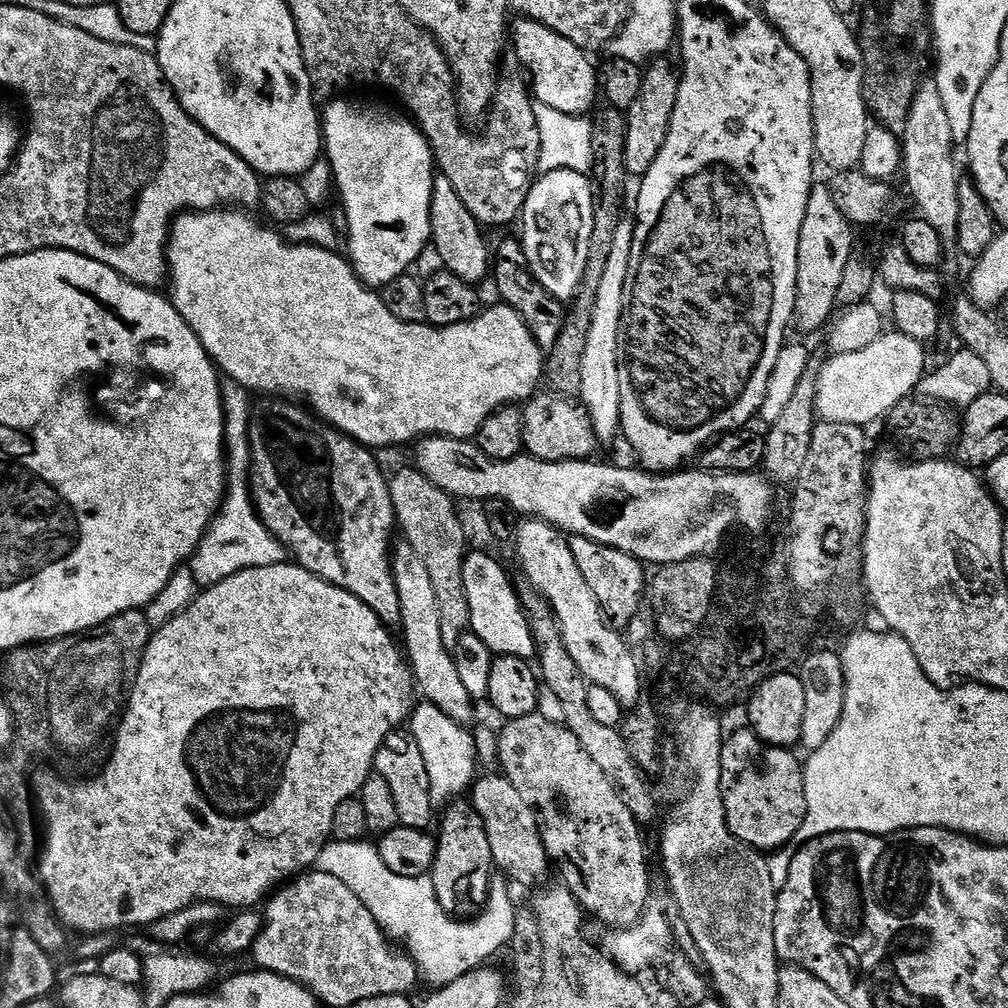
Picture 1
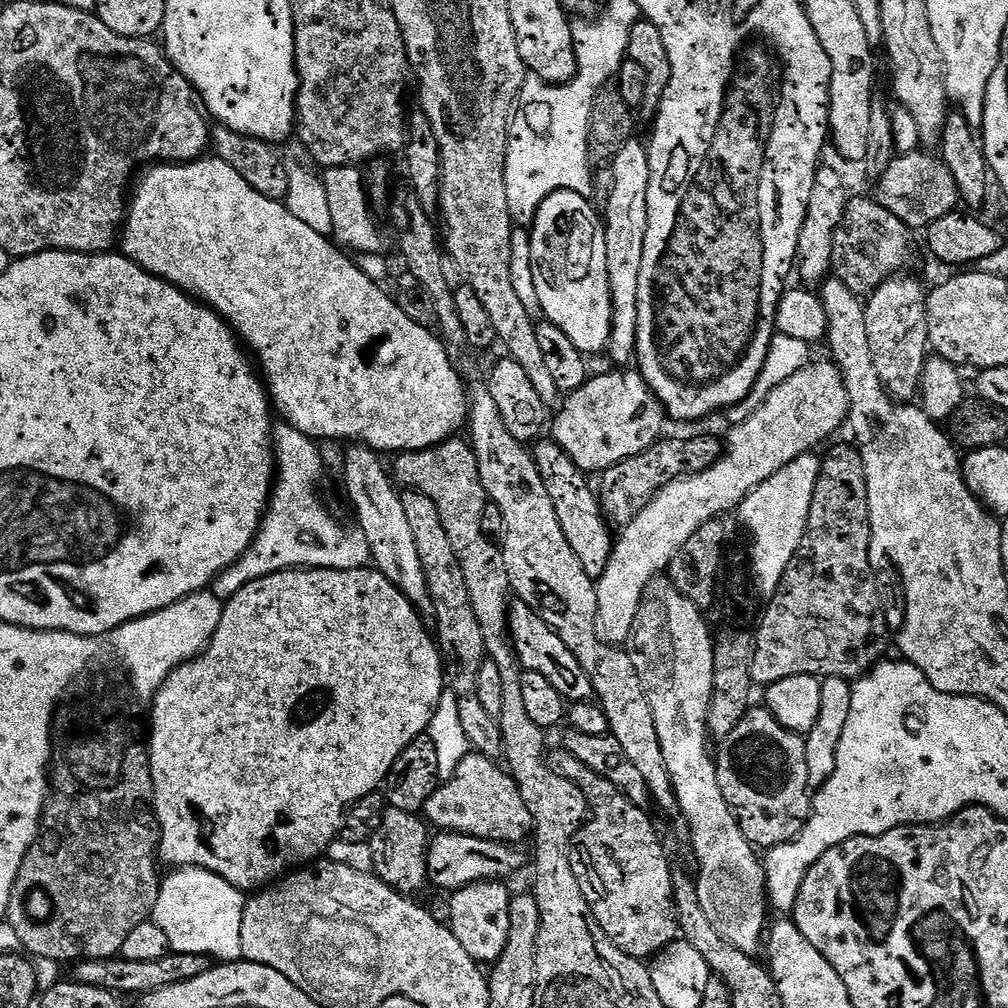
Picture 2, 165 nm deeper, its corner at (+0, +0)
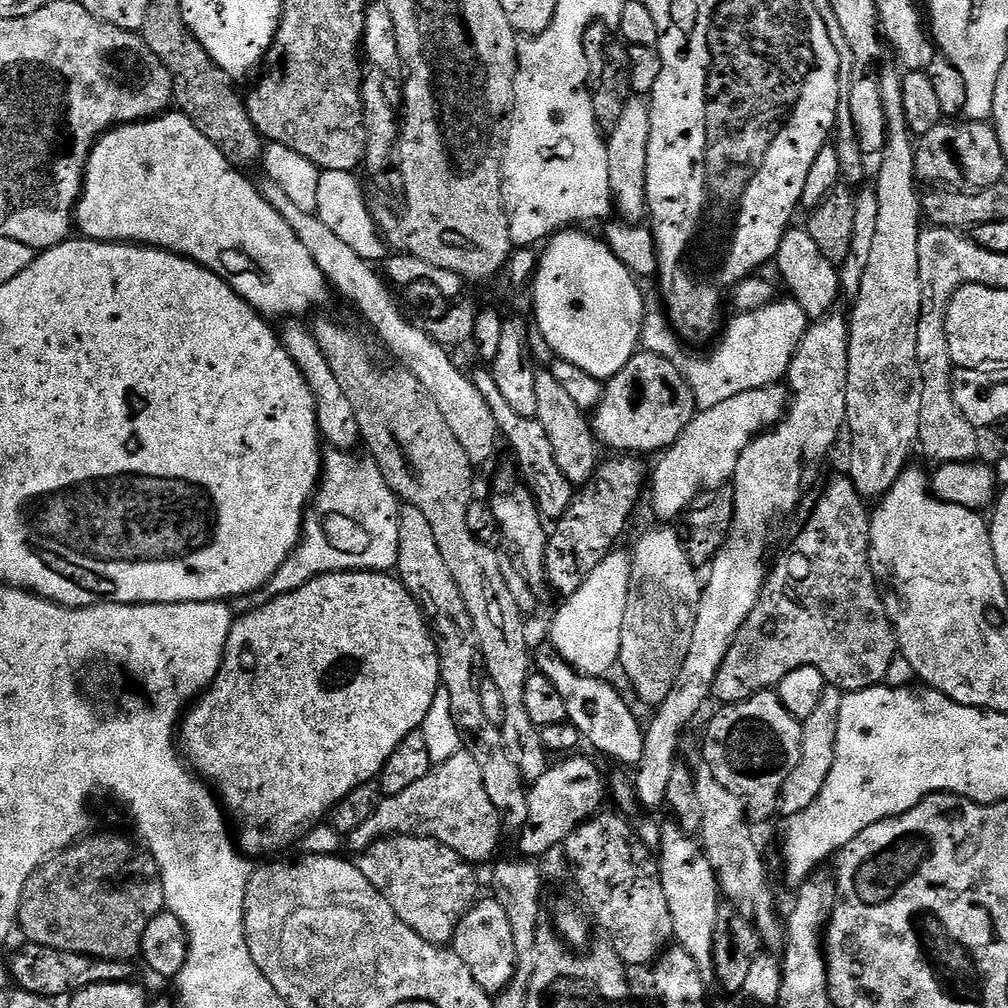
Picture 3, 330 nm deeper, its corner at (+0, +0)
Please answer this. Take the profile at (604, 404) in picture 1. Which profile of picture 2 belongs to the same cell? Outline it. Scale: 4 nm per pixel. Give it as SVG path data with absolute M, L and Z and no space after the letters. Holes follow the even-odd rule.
M633 138L622 146L614 158L610 173L610 183L607 185L608 205L602 208L602 227L606 242L606 270L608 285L612 295L612 329L606 349L606 356L613 360L613 365L624 366L636 355L636 326L638 324L638 270L642 268L642 246L646 242L646 190L650 186L650 166L647 147Z

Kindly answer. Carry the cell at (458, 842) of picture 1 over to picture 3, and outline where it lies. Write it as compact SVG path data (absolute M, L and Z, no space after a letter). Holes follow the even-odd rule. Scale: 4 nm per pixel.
M495 898L477 899L456 927L456 936L452 939L451 947L458 954L458 958L466 962L470 974L474 974L474 982L478 982L484 992L498 994L514 978L514 934L510 930L510 918L506 918L506 910L502 910Z

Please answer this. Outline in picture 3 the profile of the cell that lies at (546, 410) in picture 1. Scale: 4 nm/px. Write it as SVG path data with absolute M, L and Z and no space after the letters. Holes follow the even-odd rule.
M640 350L630 358L630 362L626 362L622 370L618 370L618 374L614 374L612 379L607 381L604 397L600 399L599 406L594 409L590 423L597 441L603 447L605 444L608 448L617 448L615 451L620 454L644 454L640 452L660 454L677 440L682 430L686 430L686 426L697 411L696 399L683 371L673 361Z

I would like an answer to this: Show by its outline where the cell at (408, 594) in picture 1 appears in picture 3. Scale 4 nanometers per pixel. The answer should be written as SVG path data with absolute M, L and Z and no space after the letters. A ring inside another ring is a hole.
M300 318L285 319L284 329L281 327L278 332L280 343L298 366L302 378L306 378L306 386L310 386L316 403L316 424L320 427L323 443L342 452L352 452L355 444L361 443L358 422L354 418L354 406L350 406L342 385L338 383L338 378L334 378L334 370L330 370L330 362L326 362L326 354L322 354L322 346L318 346L311 327L304 323Z

